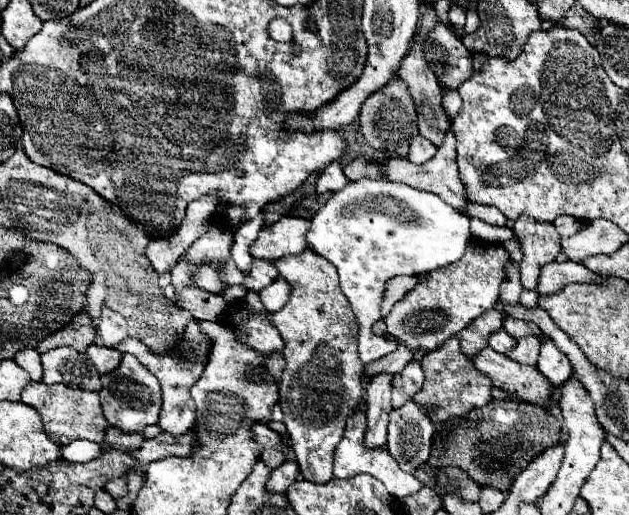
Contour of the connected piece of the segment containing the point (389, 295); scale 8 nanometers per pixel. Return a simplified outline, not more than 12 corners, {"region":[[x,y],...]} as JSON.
{"region":[[393,277],[383,293],[381,316],[417,283],[417,277]]}

